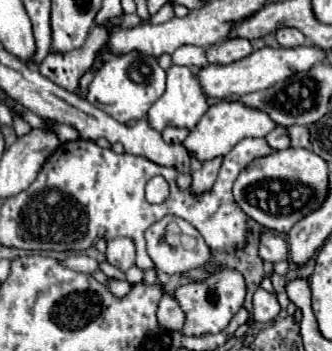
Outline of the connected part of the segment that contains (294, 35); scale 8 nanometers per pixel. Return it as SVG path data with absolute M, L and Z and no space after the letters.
M279 28L275 38L285 48L295 48L295 46L305 44L305 36L297 28Z

